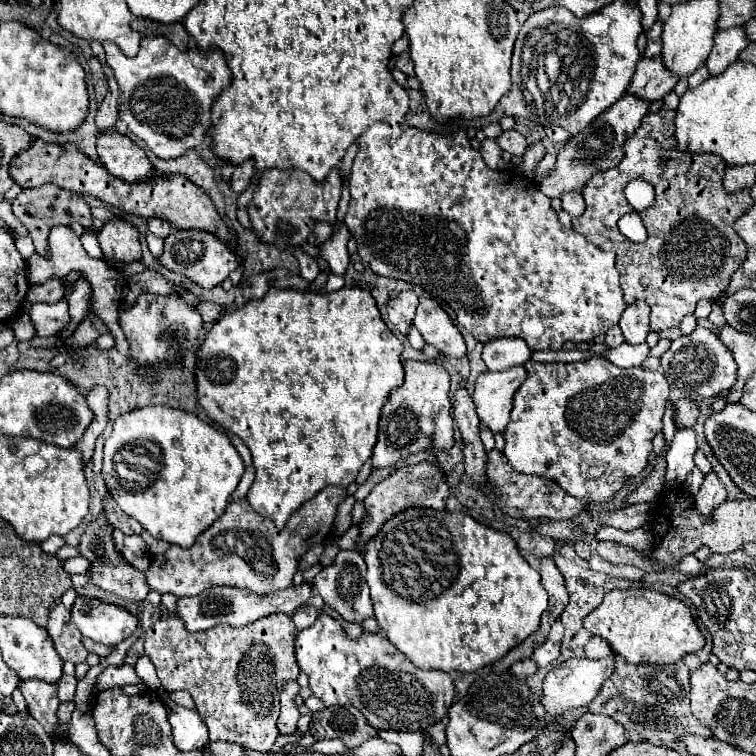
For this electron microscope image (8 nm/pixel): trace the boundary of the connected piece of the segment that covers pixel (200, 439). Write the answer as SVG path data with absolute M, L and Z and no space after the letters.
M169 406L137 408L123 414L115 422L113 434L105 440L103 478L115 502L153 538L161 538L181 548L191 548L195 538L223 516L229 498L241 480L241 474L243 460L223 432L219 432L211 424L205 424L195 414Z

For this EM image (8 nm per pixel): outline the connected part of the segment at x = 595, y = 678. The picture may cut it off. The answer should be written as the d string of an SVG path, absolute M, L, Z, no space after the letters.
M609 654L607 658L599 658L599 660L591 660L591 658L573 658L567 660L565 664L557 664L553 666L543 682L543 706L547 710L547 714L561 714L567 708L579 708L579 706L587 706L595 700L597 692L601 690L601 684L607 680L607 676L613 674L613 658L615 654Z

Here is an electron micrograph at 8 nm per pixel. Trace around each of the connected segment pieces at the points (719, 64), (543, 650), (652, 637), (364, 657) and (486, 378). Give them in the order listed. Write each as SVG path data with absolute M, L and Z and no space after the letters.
M741 26L729 28L729 30L719 30L715 34L715 46L707 58L707 68L711 74L723 72L729 64L733 64L739 56L739 52L749 44L745 40L745 30Z
M545 640L541 646L537 646L533 650L533 660L537 662L539 668L547 668L549 664L553 664L557 658L559 658L559 646L557 642L551 642L551 640Z
M643 588L611 590L601 606L583 620L583 626L593 636L607 640L613 652L631 664L673 664L705 644L701 630L681 600Z
M319 614L313 626L297 632L295 658L299 670L309 676L309 688L325 706L355 706L379 730L427 732L433 722L447 716L455 698L449 674L415 668L383 634L363 632L361 638L349 640L327 614Z
M515 366L501 372L485 372L477 378L473 392L475 410L481 422L487 424L493 432L505 430L513 396L517 388L521 388L521 384L525 382L525 376L525 368Z

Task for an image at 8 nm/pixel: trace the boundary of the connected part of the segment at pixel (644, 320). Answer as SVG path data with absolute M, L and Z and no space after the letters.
M633 302L625 308L619 326L623 330L627 344L641 344L645 342L649 328L649 306L645 302Z

